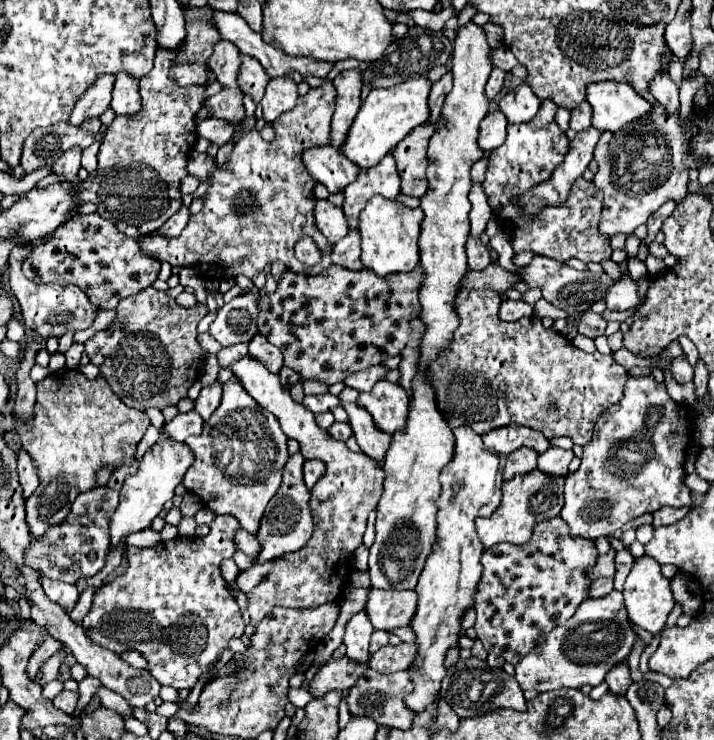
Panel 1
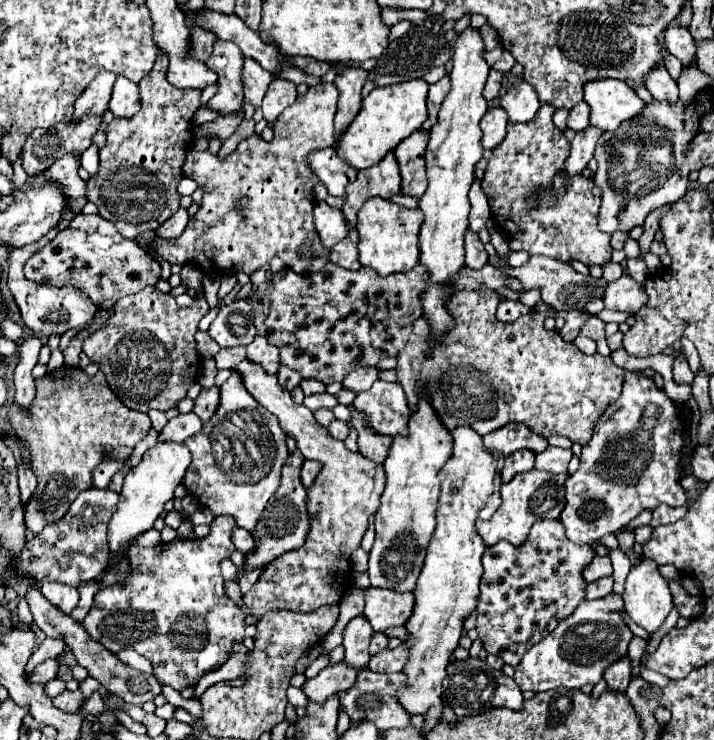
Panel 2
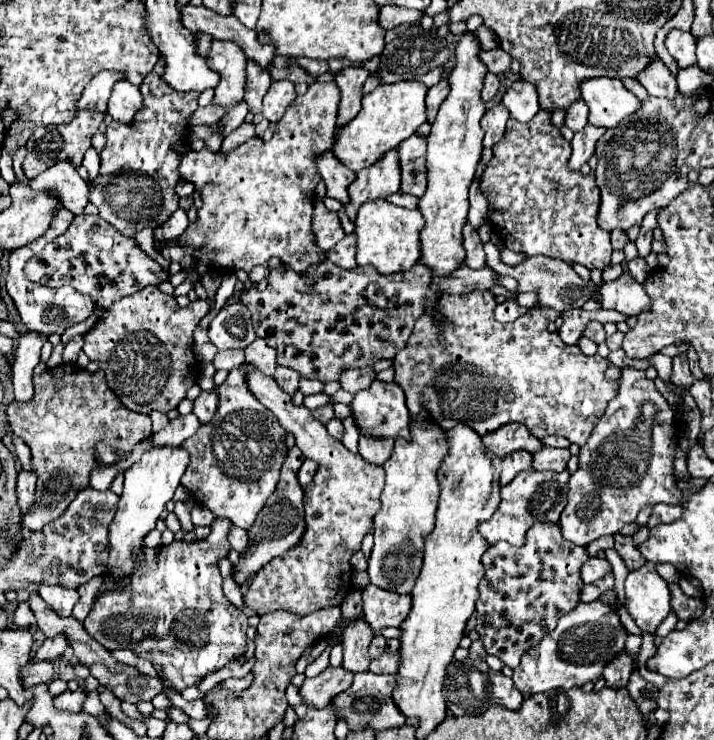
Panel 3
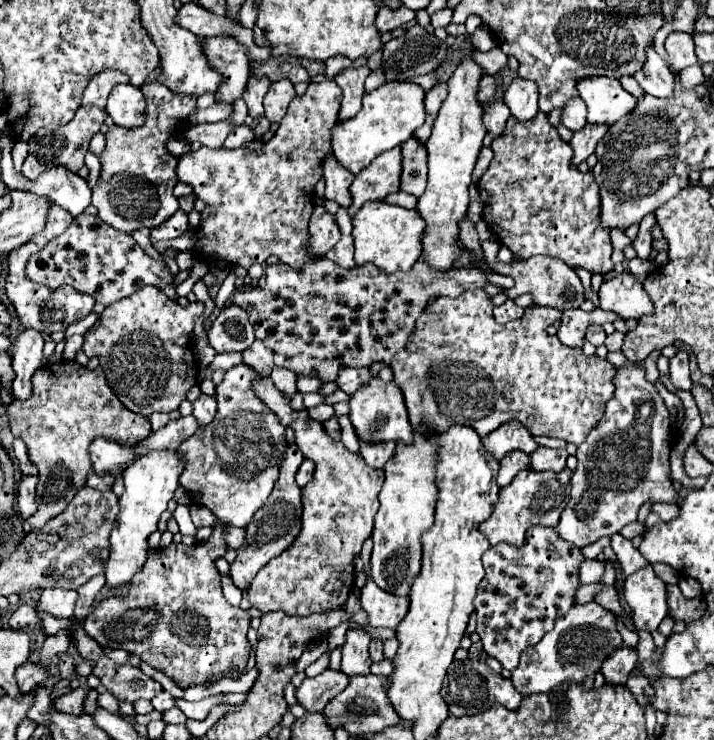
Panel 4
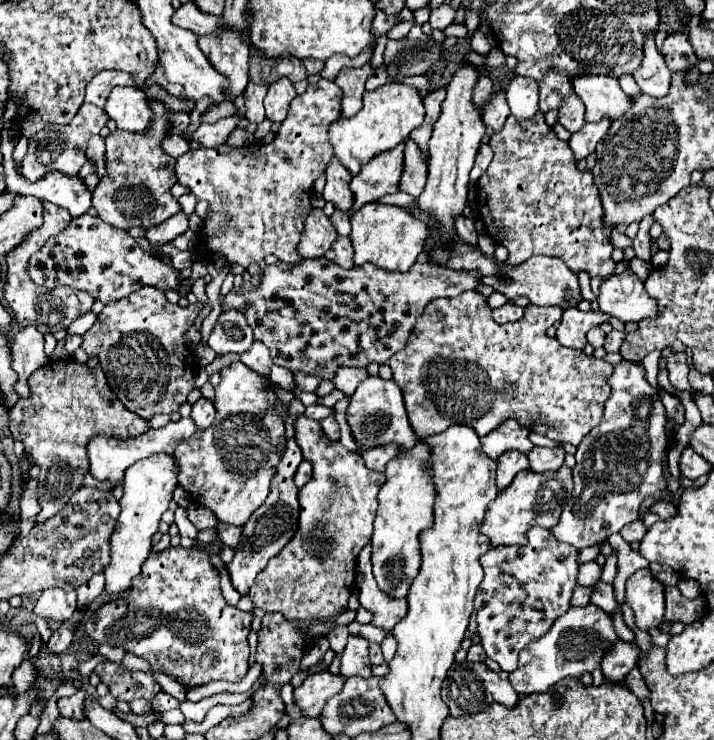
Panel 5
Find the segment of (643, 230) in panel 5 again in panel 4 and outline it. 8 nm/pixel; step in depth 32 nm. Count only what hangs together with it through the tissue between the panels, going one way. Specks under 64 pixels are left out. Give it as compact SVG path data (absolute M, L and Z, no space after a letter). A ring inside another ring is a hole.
M648 214L642 222L640 222L640 232L634 240L634 248L638 252L638 258L648 258L652 252L652 228L656 226L656 216Z

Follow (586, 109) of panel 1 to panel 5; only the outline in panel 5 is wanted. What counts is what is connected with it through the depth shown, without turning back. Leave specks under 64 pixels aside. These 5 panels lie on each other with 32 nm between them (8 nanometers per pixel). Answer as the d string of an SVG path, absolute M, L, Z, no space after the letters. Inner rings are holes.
M572 94L570 98L566 98L562 104L560 104L560 114L558 114L558 122L570 130L570 132L578 132L582 126L584 126L584 114L586 114L586 108L582 106L582 100Z

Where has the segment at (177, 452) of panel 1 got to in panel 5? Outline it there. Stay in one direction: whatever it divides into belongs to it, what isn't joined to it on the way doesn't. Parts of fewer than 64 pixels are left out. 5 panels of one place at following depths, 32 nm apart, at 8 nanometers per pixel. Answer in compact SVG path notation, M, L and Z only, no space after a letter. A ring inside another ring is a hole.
M152 454L142 462L136 462L126 470L124 476L124 496L120 498L122 512L116 520L114 532L110 536L112 556L106 566L106 590L110 594L130 588L134 576L138 576L142 562L152 550L152 534L158 530L160 516L168 510L168 502L178 486L178 466L174 466L174 454Z

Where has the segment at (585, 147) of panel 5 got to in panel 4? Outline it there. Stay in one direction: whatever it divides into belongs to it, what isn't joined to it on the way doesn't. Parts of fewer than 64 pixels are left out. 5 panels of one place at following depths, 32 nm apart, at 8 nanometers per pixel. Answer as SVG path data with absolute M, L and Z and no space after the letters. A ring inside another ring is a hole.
M586 124L580 132L574 132L574 138L570 140L570 146L574 150L572 156L572 166L578 168L590 154L594 154L594 148L598 144L598 140L606 134L606 126L594 126L594 124Z

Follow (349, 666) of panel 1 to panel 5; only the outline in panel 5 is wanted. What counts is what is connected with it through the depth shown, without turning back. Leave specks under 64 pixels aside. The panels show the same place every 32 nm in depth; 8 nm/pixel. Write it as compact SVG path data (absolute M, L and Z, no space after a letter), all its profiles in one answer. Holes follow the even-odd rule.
M324 670L316 676L308 676L294 690L294 702L302 708L302 714L318 716L326 700L338 694L338 690L342 690L344 684L346 684L346 678L342 678L342 674L332 674L330 670Z

